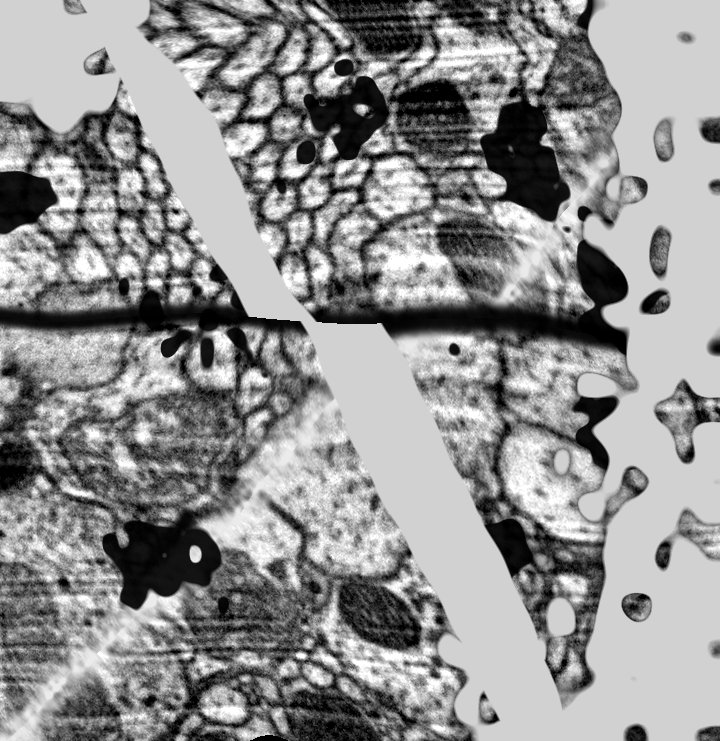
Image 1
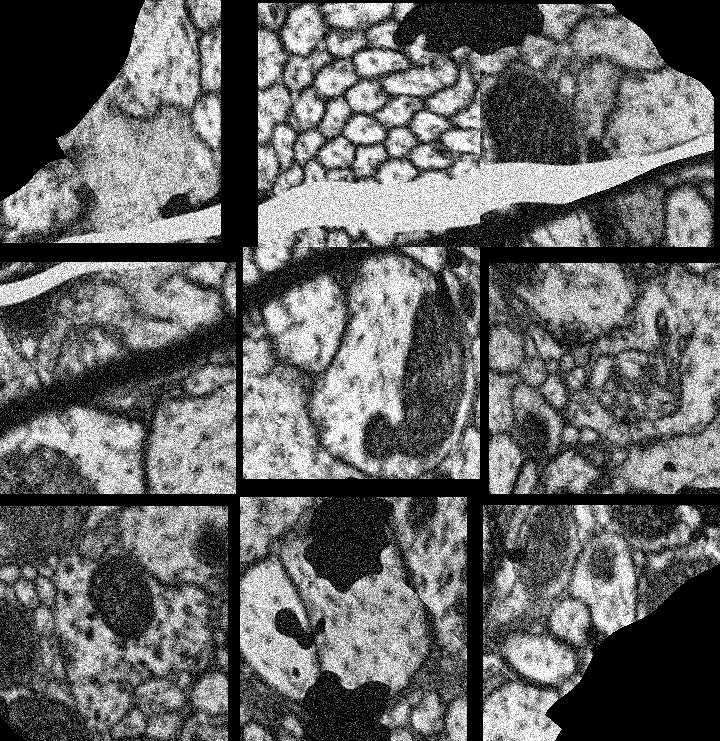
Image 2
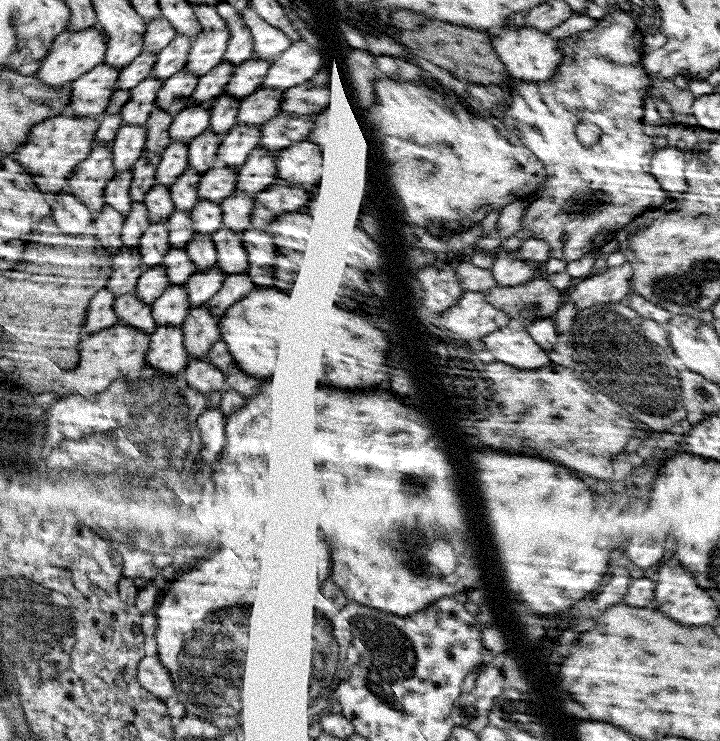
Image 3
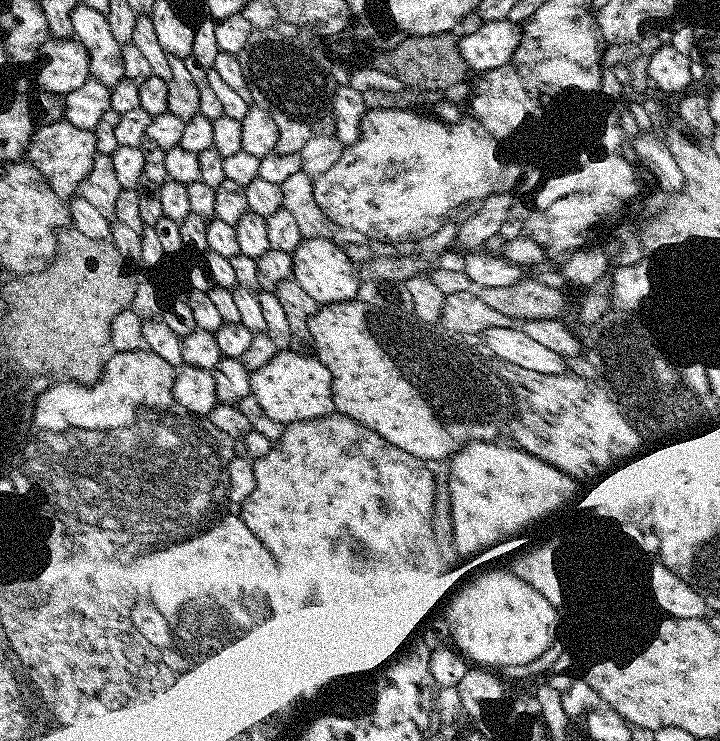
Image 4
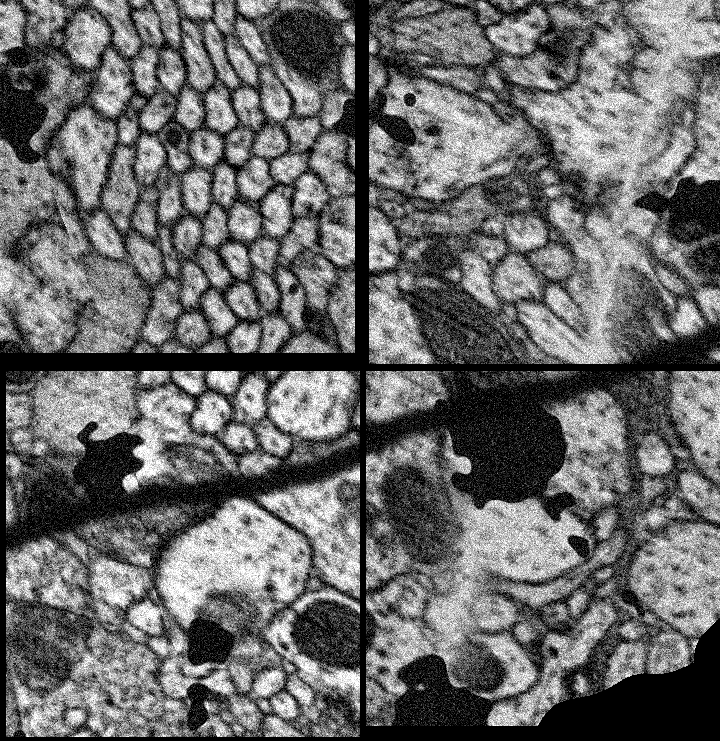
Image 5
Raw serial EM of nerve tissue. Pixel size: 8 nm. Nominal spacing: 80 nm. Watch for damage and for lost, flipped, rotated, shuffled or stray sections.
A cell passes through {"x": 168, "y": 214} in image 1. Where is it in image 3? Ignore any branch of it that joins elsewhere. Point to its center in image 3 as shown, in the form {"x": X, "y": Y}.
{"x": 174, "y": 163}

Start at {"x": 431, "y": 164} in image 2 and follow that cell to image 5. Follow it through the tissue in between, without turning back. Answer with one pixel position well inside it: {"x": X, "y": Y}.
{"x": 274, "y": 140}

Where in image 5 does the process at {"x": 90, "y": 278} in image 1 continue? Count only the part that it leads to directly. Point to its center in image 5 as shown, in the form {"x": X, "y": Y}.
{"x": 105, "y": 236}

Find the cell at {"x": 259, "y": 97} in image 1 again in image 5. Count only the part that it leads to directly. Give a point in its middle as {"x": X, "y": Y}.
{"x": 221, "y": 114}

